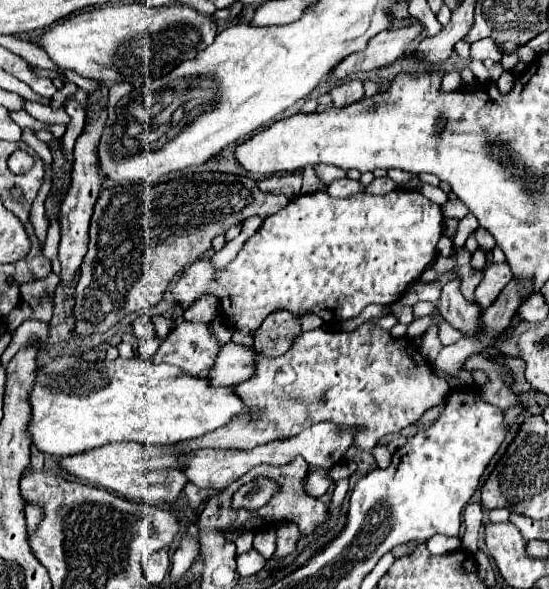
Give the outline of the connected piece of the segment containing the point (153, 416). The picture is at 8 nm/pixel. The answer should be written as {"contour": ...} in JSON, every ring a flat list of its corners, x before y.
{"contour":[[73,356,55,358,37,372,29,402,33,408,33,418,29,422,31,440,41,452,55,456,73,456,113,442,177,444,227,426,241,414,259,414,259,410,249,408,235,394,235,386,213,386,207,376,191,376,171,364,153,364,141,358,117,358,113,362,95,364]]}

